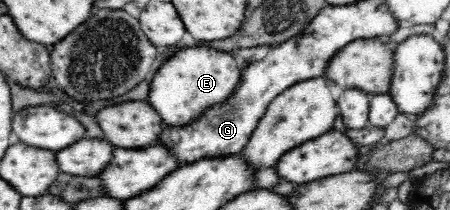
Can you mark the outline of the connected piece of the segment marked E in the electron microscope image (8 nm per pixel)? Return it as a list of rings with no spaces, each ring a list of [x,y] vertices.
[[[180,45],[177,49],[177,58],[169,58],[152,76],[148,101],[157,109],[164,124],[185,128],[201,120],[209,108],[225,104],[235,94],[243,69],[239,68],[232,53],[194,45]]]

